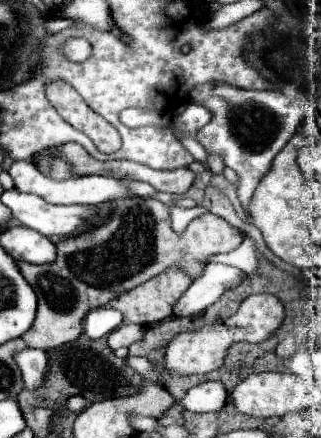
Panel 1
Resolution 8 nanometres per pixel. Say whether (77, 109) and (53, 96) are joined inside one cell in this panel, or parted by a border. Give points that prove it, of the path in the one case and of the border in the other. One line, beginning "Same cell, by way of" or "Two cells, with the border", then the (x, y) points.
Same cell, by way of (67, 105)

